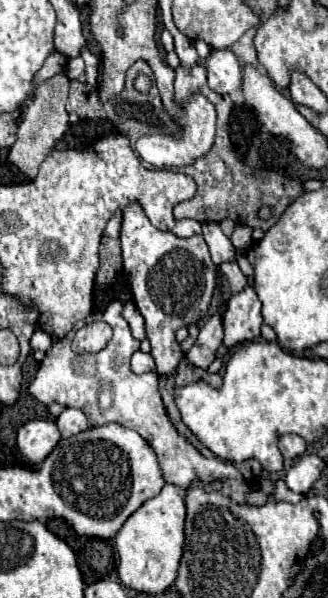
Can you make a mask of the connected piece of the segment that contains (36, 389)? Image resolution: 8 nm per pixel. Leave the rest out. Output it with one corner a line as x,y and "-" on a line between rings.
110,302
108,308
102,312
102,320
108,322
114,330
114,336
110,340
110,344
100,350
98,354
76,354
72,352
70,348
70,338
74,332
66,334
62,340
54,340
52,348
46,352
44,360
40,362
38,366
38,372
30,384
30,394
42,402
42,404
52,404
52,402
58,402
62,406
74,406
74,408
80,408
86,416
88,416
88,422
90,426
104,426
104,424
120,424
120,426
126,426
126,428
132,428
136,430
144,440
150,442
150,446
156,450
156,454
162,458
162,474
164,474
164,480
166,482
172,482
176,488
188,488
196,478
202,480
202,484
208,488
208,490
222,490
224,494
228,494
232,500
236,500
238,504
246,504
244,502
244,494
248,492
248,484
244,480
244,476
228,462
224,460
216,460
216,458
204,458
190,442
186,442
178,432
176,428
170,424
168,416
166,416
166,410
164,410
164,404
162,404
162,398
160,398
160,392
158,392
158,376
156,374
134,374
130,370
130,356
132,352
136,352
140,348
140,342
130,334
130,328
126,324
126,320
122,318
122,302

